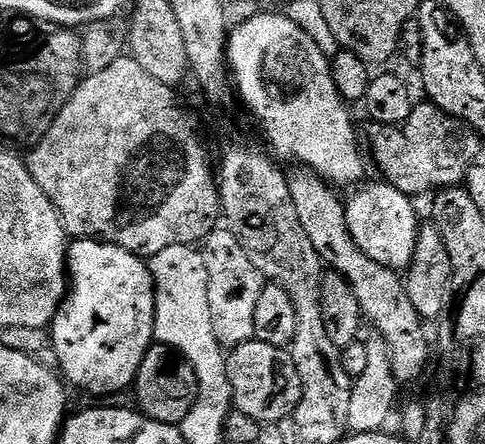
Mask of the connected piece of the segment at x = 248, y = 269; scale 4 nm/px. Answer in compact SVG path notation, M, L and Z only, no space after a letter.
M217 227L204 238L201 252L209 274L209 311L214 335L225 349L232 349L255 337L254 312L265 284L265 279L254 267L241 247L239 237L229 227Z

